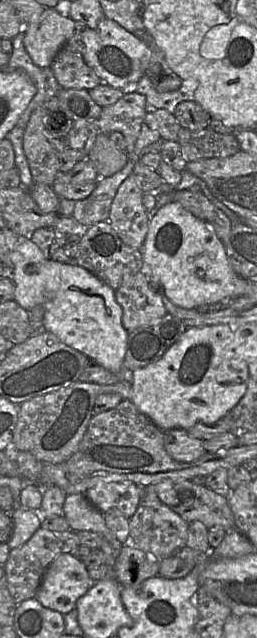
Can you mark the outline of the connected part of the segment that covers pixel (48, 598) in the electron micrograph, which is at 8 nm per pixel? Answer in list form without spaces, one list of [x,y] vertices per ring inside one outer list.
[[[64,553],[57,556],[44,572],[35,597],[44,607],[65,615],[90,588],[84,563],[71,553]]]

